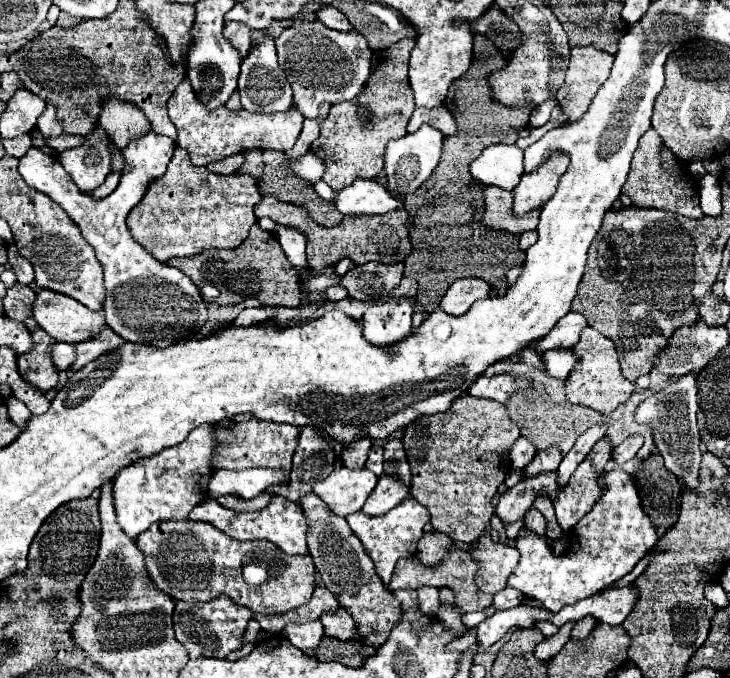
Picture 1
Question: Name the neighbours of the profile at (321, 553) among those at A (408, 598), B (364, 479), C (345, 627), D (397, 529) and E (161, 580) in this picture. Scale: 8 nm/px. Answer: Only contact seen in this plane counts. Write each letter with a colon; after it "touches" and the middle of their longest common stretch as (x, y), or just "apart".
A: touches (398, 601)
B: touches (326, 505)
C: touches (353, 619)
D: touches (365, 551)
E: touches (312, 560)

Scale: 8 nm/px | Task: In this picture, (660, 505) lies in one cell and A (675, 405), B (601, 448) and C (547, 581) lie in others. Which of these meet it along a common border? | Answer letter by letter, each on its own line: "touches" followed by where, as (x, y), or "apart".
A: touches (669, 469)
B: apart
C: touches (642, 507)

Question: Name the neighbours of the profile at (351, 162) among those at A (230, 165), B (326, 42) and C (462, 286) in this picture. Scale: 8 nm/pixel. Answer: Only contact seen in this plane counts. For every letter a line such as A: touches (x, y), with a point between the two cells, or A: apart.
A: apart
B: touches (361, 88)
C: apart

